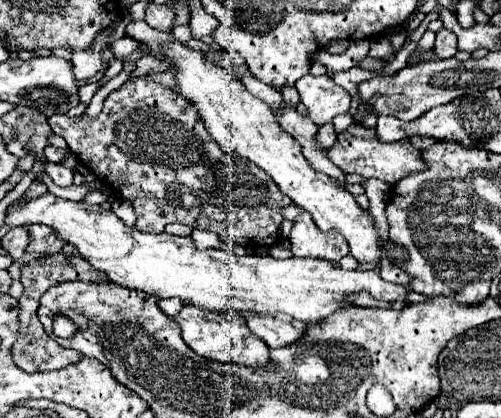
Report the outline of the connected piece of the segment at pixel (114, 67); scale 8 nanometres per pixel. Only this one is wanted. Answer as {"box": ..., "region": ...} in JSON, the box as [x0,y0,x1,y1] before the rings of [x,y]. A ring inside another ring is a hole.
{"box":[98,59,123,85],"region":[[[111,59],[111,61],[109,61],[109,69],[107,69],[107,73],[105,73],[105,76],[98,81],[99,85],[105,85],[111,77],[119,75],[119,71],[123,71],[123,61],[119,61],[119,59]]]}

